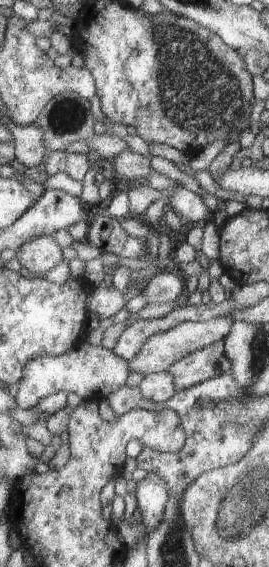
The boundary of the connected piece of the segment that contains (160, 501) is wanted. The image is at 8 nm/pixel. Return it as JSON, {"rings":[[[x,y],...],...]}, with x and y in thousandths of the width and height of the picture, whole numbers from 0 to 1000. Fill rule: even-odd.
{"rings":[[[554,834],[509,854],[509,899],[528,903],[528,924],[543,928],[554,945],[610,919],[625,882],[625,854],[584,834]]]}

